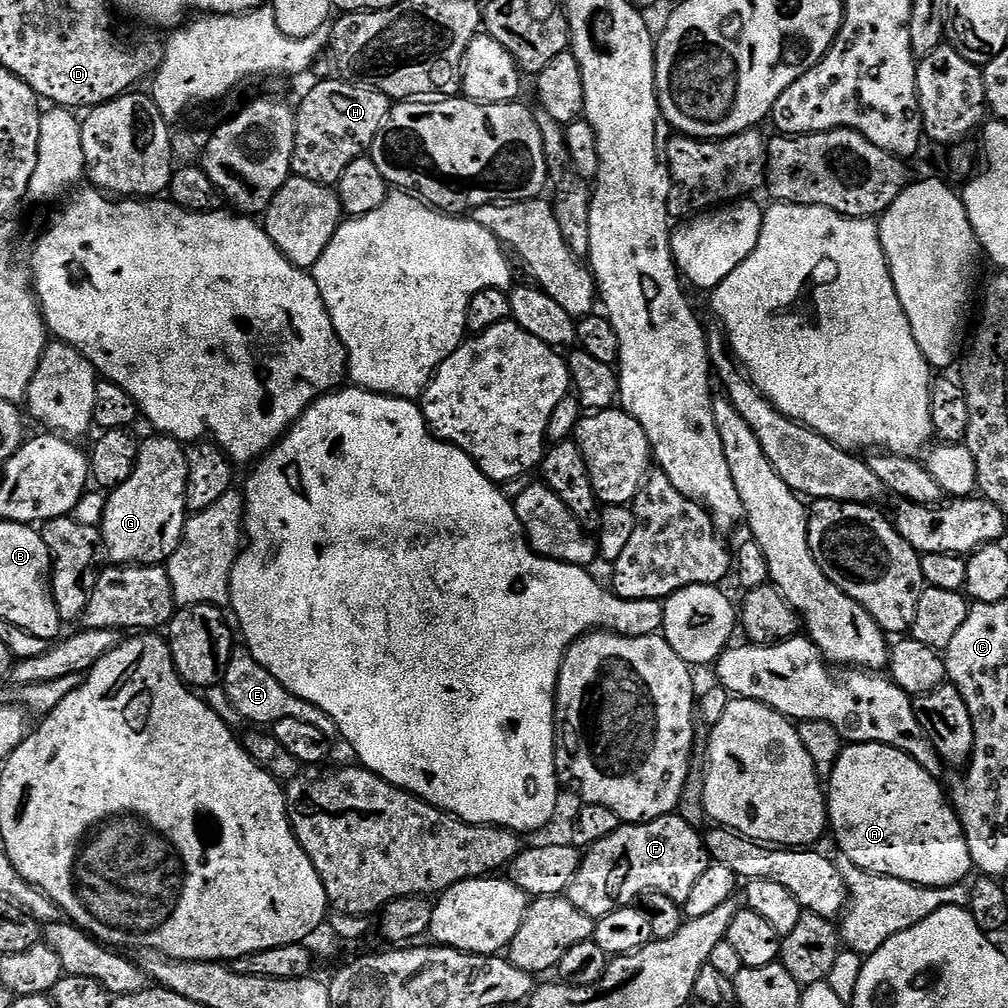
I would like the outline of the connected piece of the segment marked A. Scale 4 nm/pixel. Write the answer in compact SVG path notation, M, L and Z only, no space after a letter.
M889 744L844 746L832 768L832 777L826 780L828 823L831 835L836 835L837 849L863 871L898 878L920 887L944 888L967 881L973 867L964 828L936 779L933 773L914 762L914 758Z

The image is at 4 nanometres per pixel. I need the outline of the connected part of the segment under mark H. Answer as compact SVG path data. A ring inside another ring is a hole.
M324 78L304 96L295 109L294 154L292 175L310 182L335 186L342 170L371 149L378 130L392 111L393 101L375 88L357 86L343 78Z

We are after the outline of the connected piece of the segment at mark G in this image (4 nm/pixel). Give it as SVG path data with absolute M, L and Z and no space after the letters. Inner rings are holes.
M152 434L152 437L141 443L138 462L134 466L134 474L122 482L122 486L111 489L107 493L108 505L104 511L104 521L100 523L100 533L104 536L104 551L107 559L116 566L139 566L141 564L163 565L178 550L180 539L184 533L184 521L188 519L188 503L186 502L185 445L172 436Z

